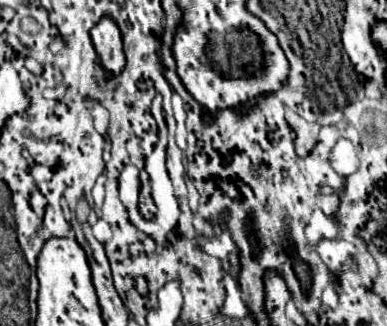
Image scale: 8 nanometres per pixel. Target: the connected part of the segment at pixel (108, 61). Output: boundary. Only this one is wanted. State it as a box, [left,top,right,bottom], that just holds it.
[91,17,125,77]

